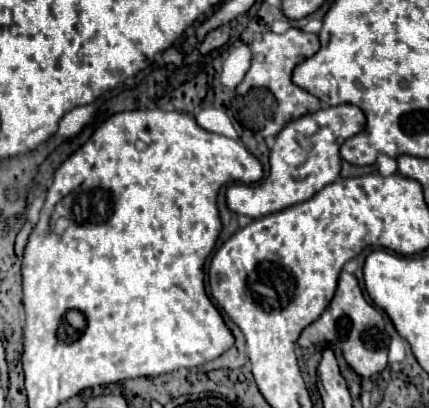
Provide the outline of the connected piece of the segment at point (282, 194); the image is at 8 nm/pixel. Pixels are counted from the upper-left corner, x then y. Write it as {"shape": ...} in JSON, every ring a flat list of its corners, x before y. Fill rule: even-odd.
{"shape":[[351,104,317,110,315,114,305,114,303,118,297,118,295,122,291,122,291,126,285,126,277,134,275,146,269,156,271,162,269,176,249,186,247,184,229,186,227,206,237,214,263,218,293,204,305,202,307,198,317,194,323,186,337,180,341,172,339,148,347,138,359,134,365,128,365,124,367,124,365,114]]}

